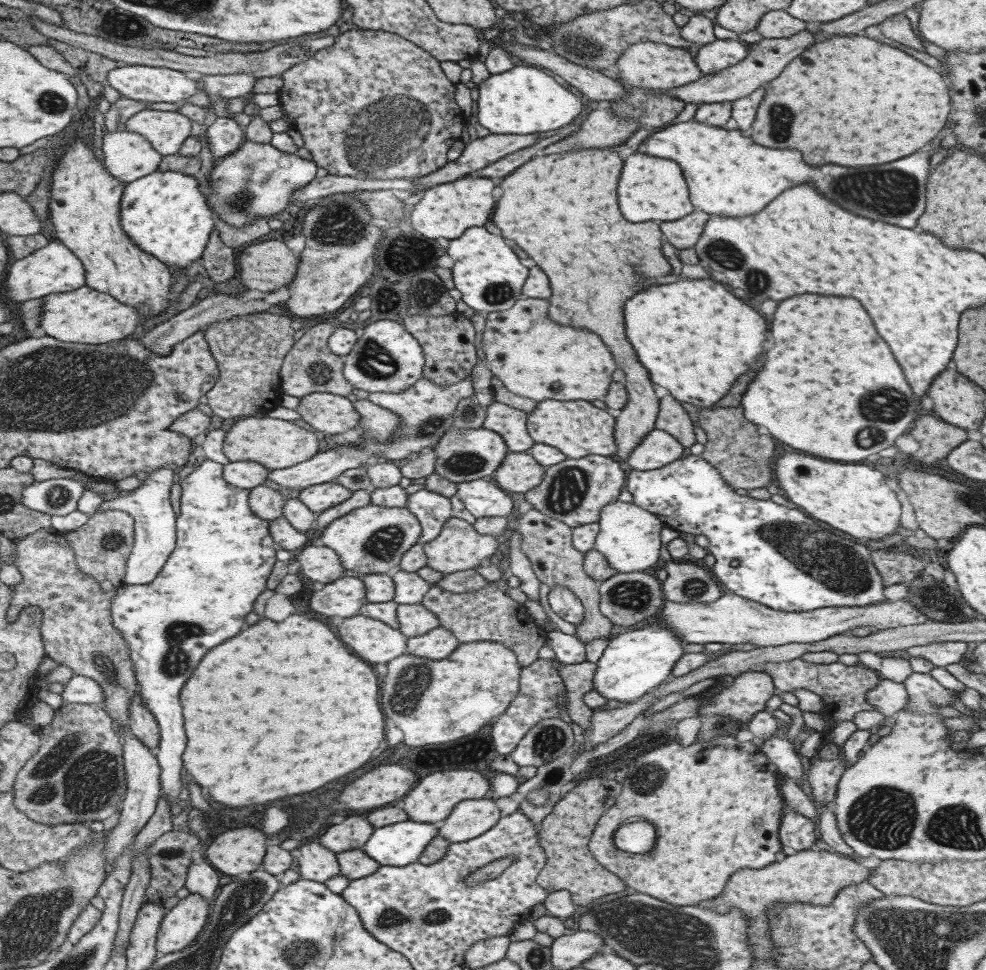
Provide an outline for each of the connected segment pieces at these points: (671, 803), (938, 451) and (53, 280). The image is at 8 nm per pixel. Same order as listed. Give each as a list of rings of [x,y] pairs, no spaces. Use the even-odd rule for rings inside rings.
[[[717,736],[688,746],[682,746],[678,740],[664,744],[645,752],[629,765],[621,782],[622,789],[613,806],[597,820],[587,848],[605,870],[613,872],[635,892],[643,892],[672,906],[704,905],[721,894],[729,876],[739,868],[766,867],[775,860],[775,852],[785,850],[778,839],[779,823],[785,810],[778,780],[776,767],[749,741]],[[625,820],[647,820],[657,826],[655,846],[649,854],[627,856],[611,846],[613,832]]]
[[[931,412],[921,413],[907,432],[919,442],[912,458],[931,466],[936,466],[940,458],[967,440],[967,431],[945,423]]]
[[[54,240],[43,245],[39,250],[31,252],[29,256],[25,256],[21,260],[15,260],[7,268],[5,296],[11,302],[23,302],[23,300],[31,300],[31,298],[51,294],[51,292],[75,290],[75,288],[85,285],[85,275],[83,264],[78,258],[63,244]]]

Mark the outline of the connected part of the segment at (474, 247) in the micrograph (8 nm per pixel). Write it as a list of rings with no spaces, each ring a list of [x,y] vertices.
[[[467,228],[463,236],[449,240],[445,254],[453,260],[451,277],[453,286],[461,294],[460,300],[477,313],[507,310],[516,300],[523,298],[522,286],[527,279],[527,268],[519,264],[519,258],[501,236],[489,234],[485,228]]]

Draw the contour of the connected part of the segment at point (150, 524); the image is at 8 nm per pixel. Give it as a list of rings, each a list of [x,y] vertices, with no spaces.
[[[159,467],[159,469],[155,469],[151,472],[147,473],[147,476],[145,476],[144,480],[139,481],[139,485],[135,487],[135,489],[131,489],[129,491],[129,494],[125,496],[112,496],[106,498],[101,504],[99,504],[99,508],[93,513],[97,513],[97,511],[106,511],[106,510],[116,510],[116,511],[123,511],[126,512],[131,518],[134,520],[134,539],[132,542],[132,550],[129,553],[125,570],[124,570],[124,576],[123,576],[123,584],[129,585],[129,586],[135,586],[135,585],[142,585],[142,584],[149,584],[156,576],[157,573],[161,570],[161,567],[165,564],[165,561],[167,560],[167,557],[171,554],[171,551],[173,550],[175,546],[175,532],[176,532],[176,526],[175,526],[175,519],[176,516],[173,513],[173,508],[171,507],[171,502],[169,501],[169,487],[171,486],[173,482],[173,469],[167,468],[167,467]]]

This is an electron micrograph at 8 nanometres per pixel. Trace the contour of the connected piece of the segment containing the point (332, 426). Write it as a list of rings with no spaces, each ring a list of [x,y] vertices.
[[[310,392],[295,408],[301,420],[324,434],[339,434],[357,428],[360,415],[348,397],[327,392]]]

